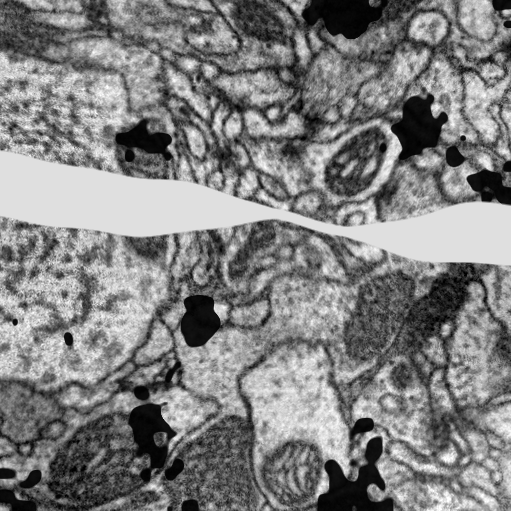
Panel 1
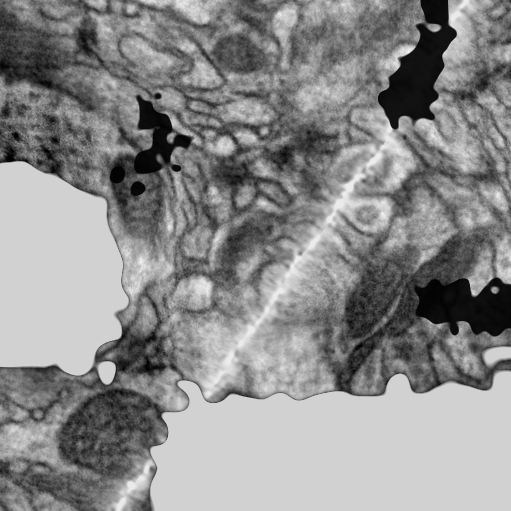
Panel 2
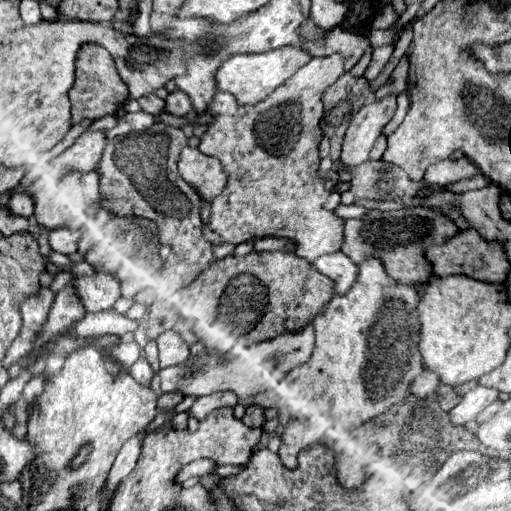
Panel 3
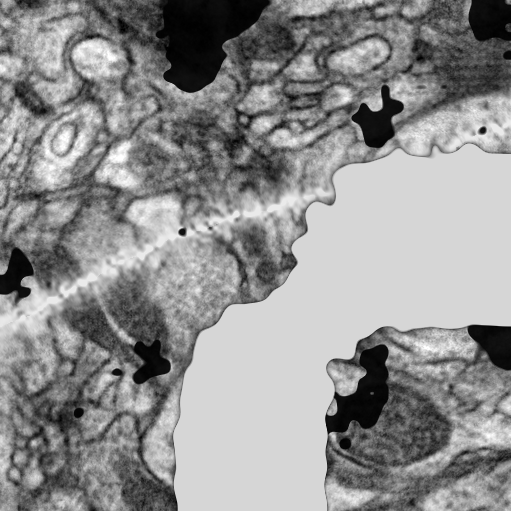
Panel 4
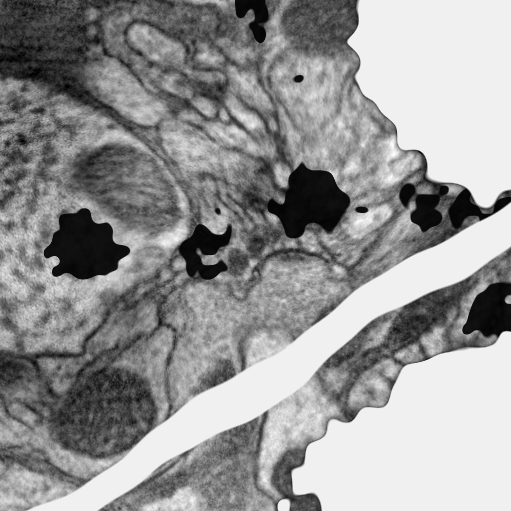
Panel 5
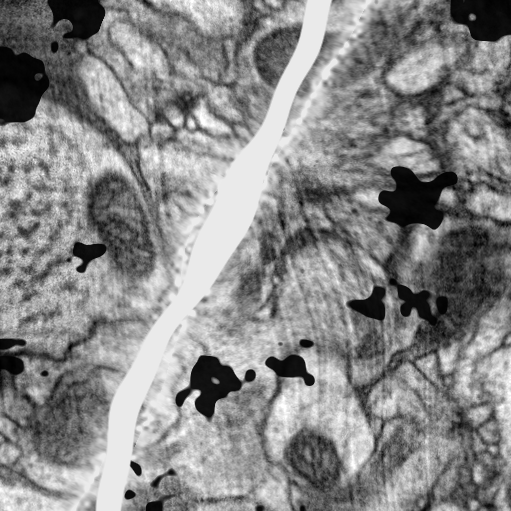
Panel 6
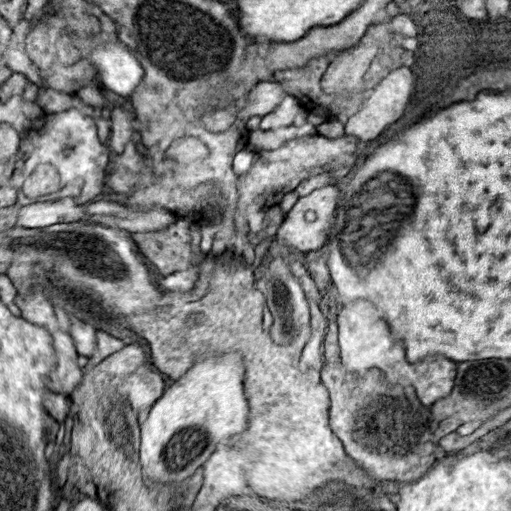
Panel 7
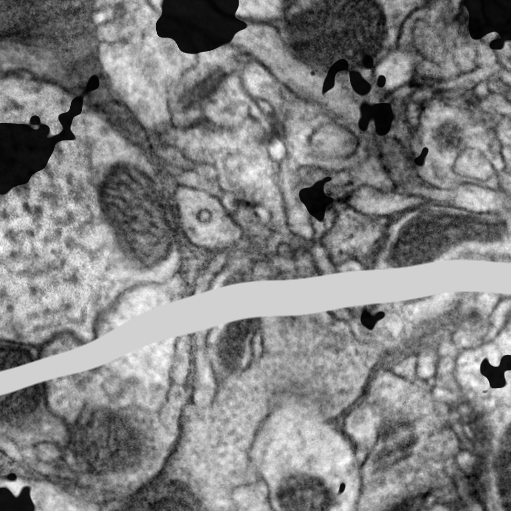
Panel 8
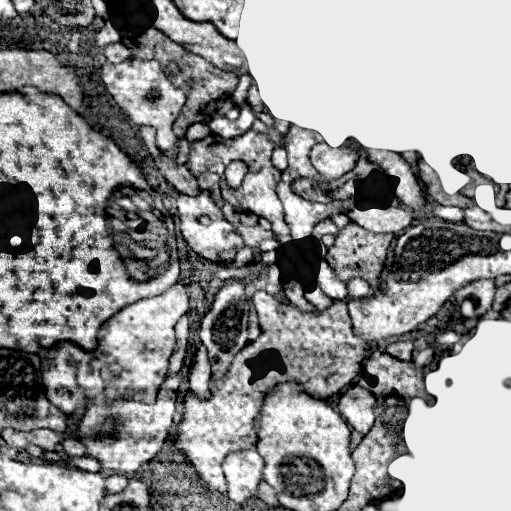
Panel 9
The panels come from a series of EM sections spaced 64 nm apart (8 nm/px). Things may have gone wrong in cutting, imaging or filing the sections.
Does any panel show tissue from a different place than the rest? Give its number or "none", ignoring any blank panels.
3

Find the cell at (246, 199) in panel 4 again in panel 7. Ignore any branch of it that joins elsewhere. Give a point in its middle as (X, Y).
(254, 218)

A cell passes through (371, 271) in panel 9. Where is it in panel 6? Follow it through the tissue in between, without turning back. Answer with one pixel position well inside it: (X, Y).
(370, 231)

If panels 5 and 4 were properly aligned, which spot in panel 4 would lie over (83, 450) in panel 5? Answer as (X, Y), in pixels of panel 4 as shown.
(414, 457)

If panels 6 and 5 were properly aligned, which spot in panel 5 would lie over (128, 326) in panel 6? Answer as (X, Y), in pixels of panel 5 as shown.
(139, 290)

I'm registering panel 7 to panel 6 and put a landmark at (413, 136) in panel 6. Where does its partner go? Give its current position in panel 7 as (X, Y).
(123, 148)

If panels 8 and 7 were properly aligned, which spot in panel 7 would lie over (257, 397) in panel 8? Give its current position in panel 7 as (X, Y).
(257, 368)

